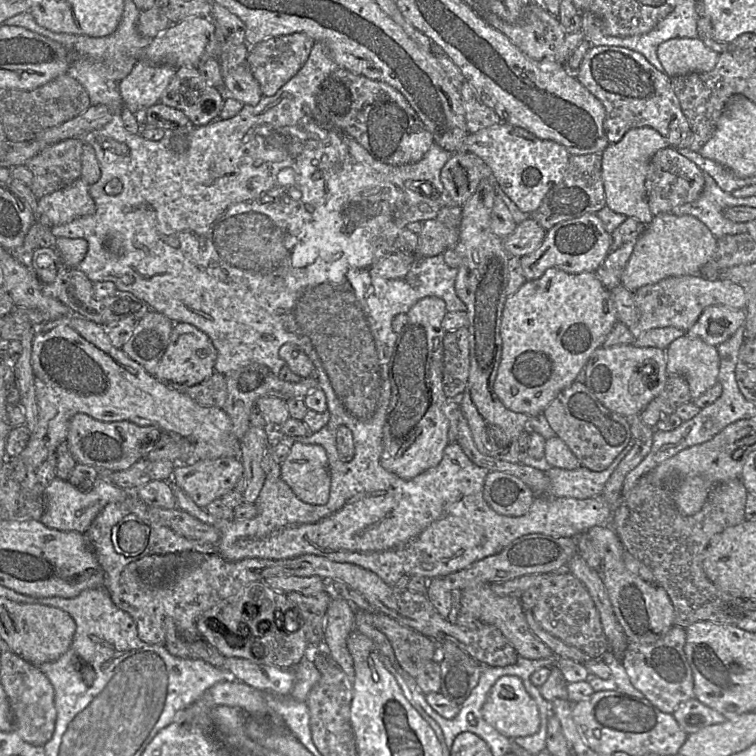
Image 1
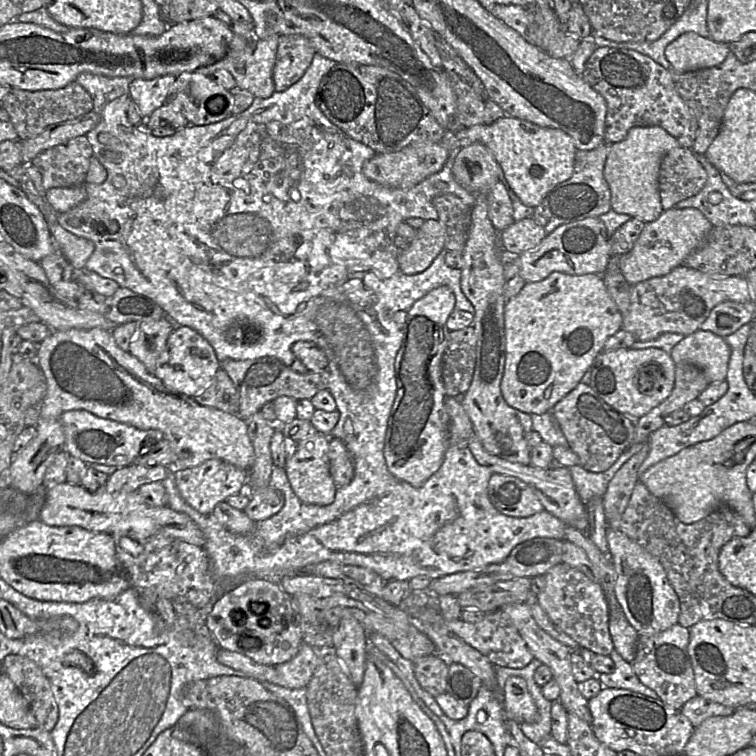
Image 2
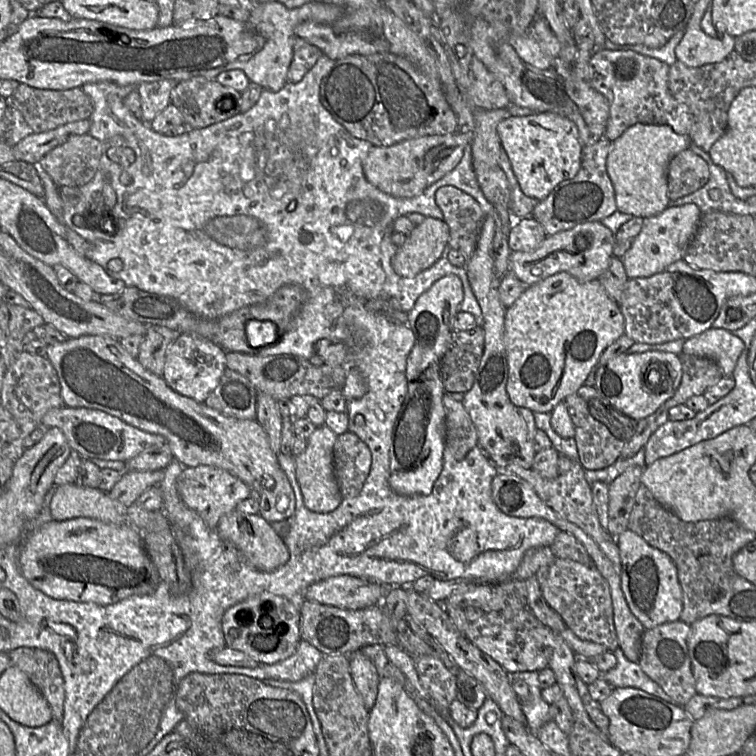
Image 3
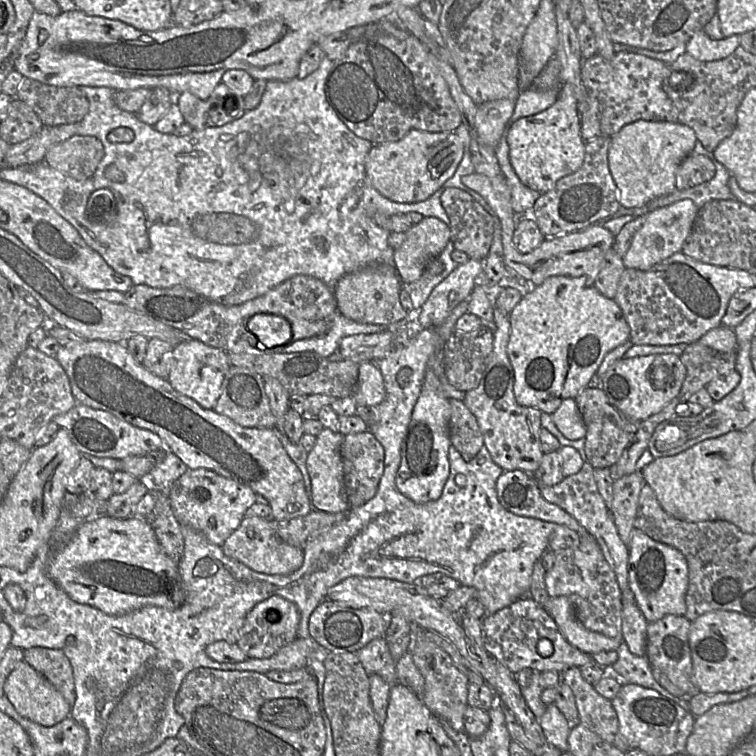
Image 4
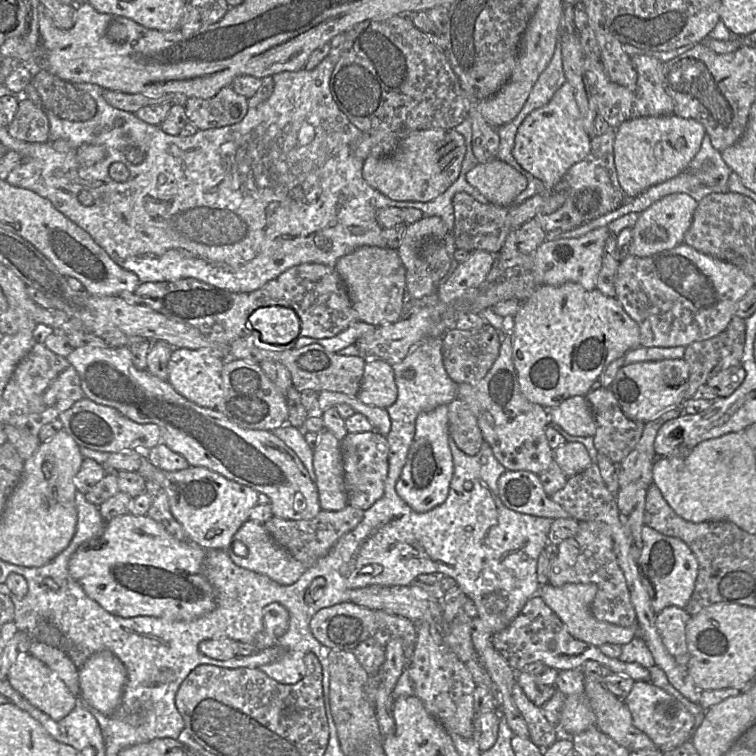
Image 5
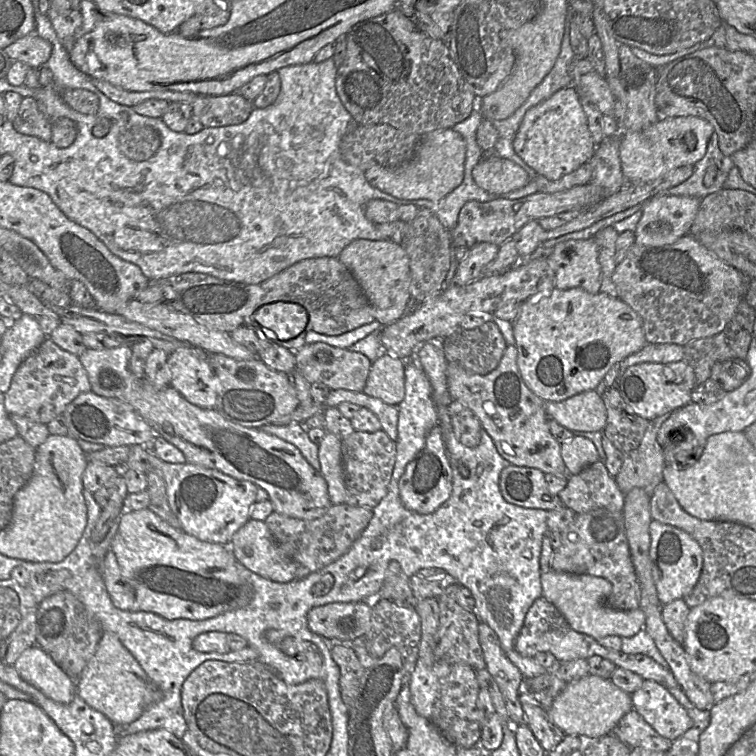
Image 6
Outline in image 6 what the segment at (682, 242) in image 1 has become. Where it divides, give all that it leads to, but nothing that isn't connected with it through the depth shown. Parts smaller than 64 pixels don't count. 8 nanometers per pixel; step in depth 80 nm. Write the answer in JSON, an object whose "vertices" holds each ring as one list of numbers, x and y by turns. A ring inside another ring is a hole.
{"vertices":[[656,195,647,200,642,207,642,216,634,231,638,245,661,247,675,243,689,233,698,212,701,199,678,195]]}

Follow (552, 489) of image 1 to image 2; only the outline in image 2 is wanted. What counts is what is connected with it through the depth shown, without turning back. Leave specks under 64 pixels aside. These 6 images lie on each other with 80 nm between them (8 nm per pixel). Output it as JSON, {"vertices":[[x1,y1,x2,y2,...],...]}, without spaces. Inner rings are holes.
{"vertices":[[643,443,630,444,615,463,604,472,591,472,580,464,570,467,569,470,580,498,588,502,593,497,602,497,615,473,630,457,640,451,642,446]]}

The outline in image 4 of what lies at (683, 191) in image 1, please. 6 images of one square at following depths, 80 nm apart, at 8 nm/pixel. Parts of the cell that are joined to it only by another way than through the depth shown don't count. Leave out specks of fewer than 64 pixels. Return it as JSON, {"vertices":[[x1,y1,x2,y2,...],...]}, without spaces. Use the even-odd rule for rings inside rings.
{"vertices":[[691,153,676,171,676,190,686,190,711,180,715,174,714,163,706,156]]}

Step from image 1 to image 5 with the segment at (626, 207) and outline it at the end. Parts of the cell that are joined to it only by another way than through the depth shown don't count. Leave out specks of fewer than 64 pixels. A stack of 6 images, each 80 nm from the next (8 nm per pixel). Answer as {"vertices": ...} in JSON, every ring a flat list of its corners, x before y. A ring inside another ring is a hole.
{"vertices":[[675,115,634,118,622,123,615,131,614,164,625,198,633,199,648,188,685,172,698,153,705,136,706,131,702,124,694,119,684,119]]}

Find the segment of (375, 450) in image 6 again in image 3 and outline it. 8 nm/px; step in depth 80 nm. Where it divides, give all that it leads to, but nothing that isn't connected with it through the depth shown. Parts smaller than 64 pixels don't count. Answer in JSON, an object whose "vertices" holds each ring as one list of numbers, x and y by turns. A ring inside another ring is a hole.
{"vertices":[[350,431,337,436,333,449,334,472,343,498,357,496,370,472,369,447]]}

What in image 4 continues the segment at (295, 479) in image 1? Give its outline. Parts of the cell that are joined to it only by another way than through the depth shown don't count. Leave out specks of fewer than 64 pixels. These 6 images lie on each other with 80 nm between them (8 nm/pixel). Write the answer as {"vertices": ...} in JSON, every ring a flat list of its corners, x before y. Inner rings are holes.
{"vertices":[[324,427,316,436,314,447,308,452,306,466,311,479,310,497,314,510,339,513,346,512,350,507,346,500,343,461,340,453,343,436]]}

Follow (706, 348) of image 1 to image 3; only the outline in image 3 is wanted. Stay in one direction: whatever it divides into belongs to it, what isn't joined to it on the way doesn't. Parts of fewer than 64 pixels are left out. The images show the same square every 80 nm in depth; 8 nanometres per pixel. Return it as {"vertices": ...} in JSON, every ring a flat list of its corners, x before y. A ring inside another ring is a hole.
{"vertices":[[709,328,685,340,682,354,707,357,714,360,723,376,732,376,737,359,744,348,743,341,722,328]]}

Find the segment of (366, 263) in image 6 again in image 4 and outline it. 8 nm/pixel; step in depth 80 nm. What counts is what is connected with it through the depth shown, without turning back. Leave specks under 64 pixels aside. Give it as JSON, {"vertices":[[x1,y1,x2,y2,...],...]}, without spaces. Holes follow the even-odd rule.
{"vertices":[[369,265,342,276,334,286,337,310,360,323,394,327,408,319,400,303,402,280,392,265]]}

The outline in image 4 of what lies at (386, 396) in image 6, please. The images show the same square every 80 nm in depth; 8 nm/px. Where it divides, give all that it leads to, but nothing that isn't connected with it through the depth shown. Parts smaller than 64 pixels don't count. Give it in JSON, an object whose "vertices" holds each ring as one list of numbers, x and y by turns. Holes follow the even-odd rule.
{"vertices":[[374,361,359,364,359,374,352,398,359,407,380,404,386,396,382,373]]}

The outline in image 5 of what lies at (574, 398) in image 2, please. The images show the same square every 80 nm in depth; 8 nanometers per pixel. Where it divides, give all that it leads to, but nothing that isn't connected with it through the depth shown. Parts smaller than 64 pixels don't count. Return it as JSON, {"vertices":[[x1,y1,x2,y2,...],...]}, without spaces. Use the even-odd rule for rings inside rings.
{"vertices":[[609,388,591,390,586,399,596,422,593,439,597,452,620,464,638,443,645,423,630,418]]}

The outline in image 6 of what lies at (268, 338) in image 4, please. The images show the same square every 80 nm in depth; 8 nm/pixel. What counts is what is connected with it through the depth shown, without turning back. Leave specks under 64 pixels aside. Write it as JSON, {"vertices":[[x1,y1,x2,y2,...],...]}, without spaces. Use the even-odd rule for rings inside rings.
{"vertices":[[284,301,265,304,253,314,253,320,273,331,279,340,290,340,300,335,308,319,308,312,303,306]]}

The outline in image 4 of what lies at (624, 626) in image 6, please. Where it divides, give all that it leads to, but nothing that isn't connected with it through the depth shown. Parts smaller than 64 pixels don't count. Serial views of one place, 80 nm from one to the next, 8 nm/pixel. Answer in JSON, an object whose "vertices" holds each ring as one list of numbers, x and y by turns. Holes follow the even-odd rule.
{"vertices":[[568,596,548,597,546,611,556,622,559,631,573,646,588,654,617,650,621,640,588,630,577,618,575,605]]}

